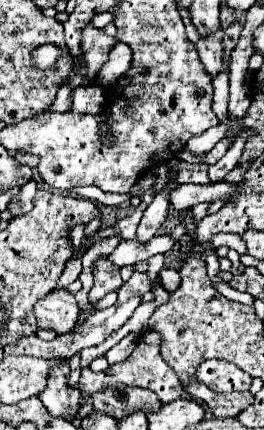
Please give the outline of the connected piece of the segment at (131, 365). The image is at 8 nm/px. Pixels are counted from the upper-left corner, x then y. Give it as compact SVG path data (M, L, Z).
M146 330L144 334L138 336L134 352L124 362L108 366L106 372L92 372L90 368L84 368L82 376L80 376L80 382L78 382L80 392L84 396L92 396L94 392L106 388L108 384L124 382L124 384L130 384L130 386L140 386L140 388L152 390L158 396L158 400L164 402L164 404L180 398L184 394L184 388L182 388L176 372L162 360L162 356L160 356L160 344L162 344L162 336L158 336L158 332L154 332L154 330Z

